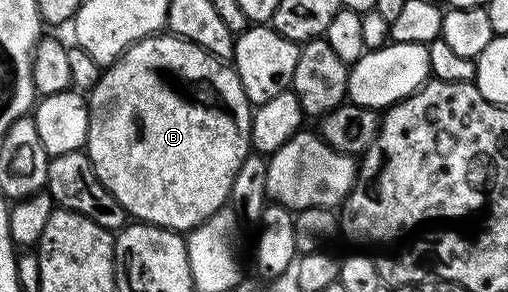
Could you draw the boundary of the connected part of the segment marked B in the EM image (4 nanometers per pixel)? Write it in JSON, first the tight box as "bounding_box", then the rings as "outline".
{"bounding_box":[85,34,253,234],"outline":[[[174,34],[146,36],[144,40],[131,45],[114,64],[100,75],[97,86],[93,89],[93,96],[95,96],[95,104],[93,100],[93,110],[89,111],[89,130],[85,151],[93,162],[93,170],[97,178],[109,190],[109,194],[113,194],[116,204],[123,207],[128,217],[144,224],[155,224],[158,228],[167,228],[170,232],[187,234],[198,228],[200,224],[204,224],[209,217],[216,215],[222,209],[219,207],[223,203],[225,205],[228,203],[233,180],[237,177],[237,172],[241,169],[245,158],[253,152],[251,147],[253,105],[248,100],[239,76],[230,63],[218,60],[201,46]]]}

